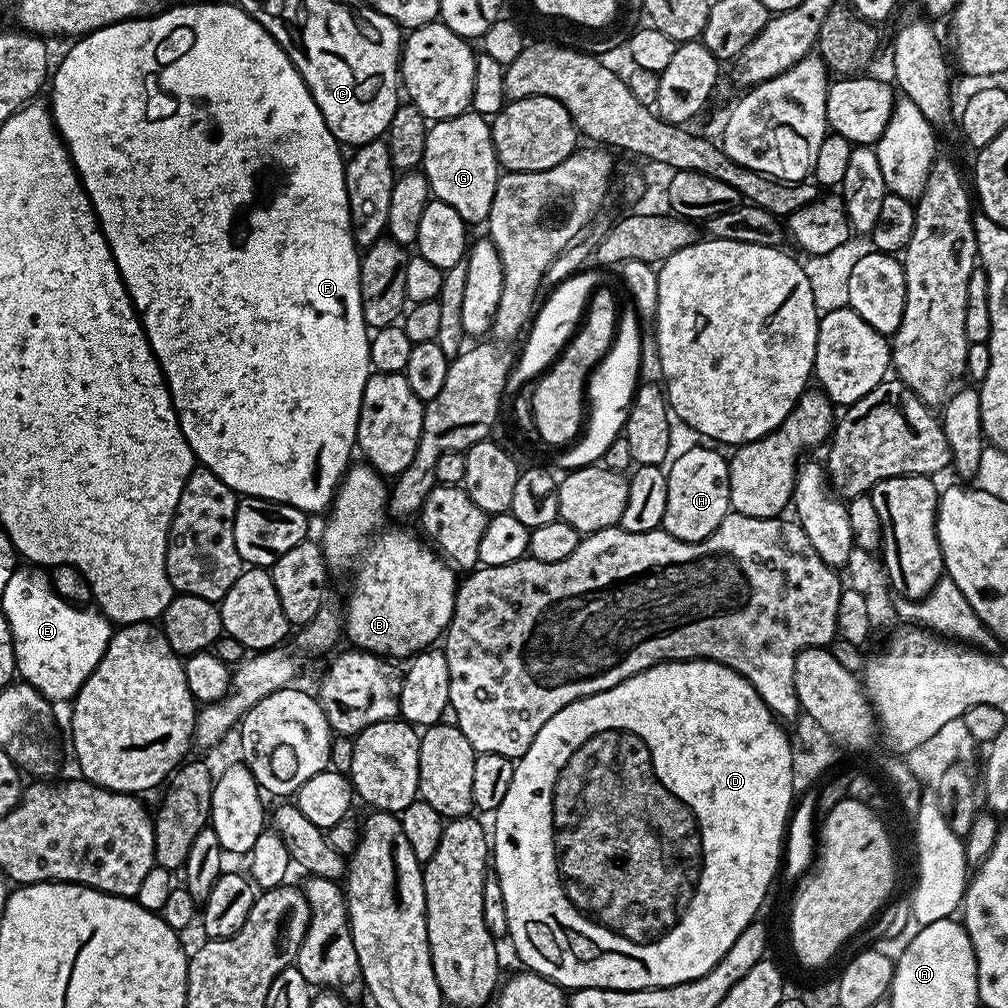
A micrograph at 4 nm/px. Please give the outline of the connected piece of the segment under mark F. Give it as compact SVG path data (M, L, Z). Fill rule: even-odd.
M232 2L232 4L180 4L180 5L178 5L178 6L177 6L177 8L168 8L168 9L166 9L166 8L167 8L167 7L165 7L165 8L164 8L164 9L163 9L163 10L160 10L160 11L157 11L157 12L156 12L156 13L155 13L155 14L149 14L149 15L147 15L147 16L138 16L138 17L136 17L136 19L134 19L134 20L119 20L119 21L118 21L118 22L114 22L114 23L113 23L113 24L107 24L107 25L106 25L106 26L102 26L102 27L101 27L101 28L99 28L99 29L98 29L98 30L94 30L94 31L93 31L93 32L90 32L90 33L88 33L88 35L86 35L86 36L81 36L81 37L79 37L79 39L77 39L77 40L76 40L76 41L75 41L75 43L73 43L73 44L76 44L76 45L74 45L74 46L73 46L73 48L72 48L72 49L70 49L70 50L69 50L69 52L68 52L68 53L66 53L66 54L65 54L65 56L64 56L64 57L62 57L62 58L61 58L61 60L60 60L60 65L58 65L58 66L57 66L57 68L56 68L56 65L55 65L55 68L54 68L54 71L53 71L53 72L52 72L52 73L51 73L51 76L50 76L50 88L51 88L51 84L52 84L52 104L51 104L51 103L50 103L50 115L51 115L51 117L52 117L52 123L53 123L53 124L55 124L55 126L56 126L56 130L57 130L57 132L59 132L59 134L60 134L60 139L61 139L61 140L63 140L63 142L64 142L64 147L65 147L65 148L67 148L67 149L68 149L68 154L69 154L69 156L71 156L71 158L72 158L72 164L73 164L73 166L75 166L75 168L76 168L76 172L77 172L77 174L78 174L78 175L80 175L80 182L81 182L81 184L83 184L83 185L84 185L84 193L85 193L85 194L86 194L86 195L88 195L88 200L89 200L89 202L90 202L90 203L92 203L92 208L93 208L93 210L95 210L95 212L96 212L96 219L97 219L97 220L99 220L99 221L100 221L100 228L101 228L101 230L102 230L102 231L103 231L103 232L104 232L104 237L106 237L106 239L107 239L107 240L108 240L108 245L109 245L109 246L110 246L110 250L111 250L111 251L112 251L112 256L113 256L113 257L114 257L114 259L115 259L115 260L116 260L116 265L117 265L117 266L118 266L118 270L119 270L119 271L120 271L120 276L121 276L121 277L122 277L122 278L123 278L123 280L124 280L124 284L125 284L125 285L126 285L126 286L127 286L127 287L128 287L128 297L130 297L130 299L131 299L131 300L132 300L132 305L133 305L133 306L134 306L134 307L135 307L135 308L136 308L136 310L137 310L137 312L139 312L139 313L140 313L140 318L141 318L141 321L142 321L142 323L143 323L143 325L144 325L144 332L145 332L145 333L146 333L146 335L148 335L148 341L149 341L149 342L150 342L150 346L151 346L151 347L152 347L152 352L153 352L153 354L154 354L154 355L156 355L156 360L157 360L157 362L158 362L158 363L160 363L160 368L161 368L161 370L162 370L162 371L164 371L164 381L165 381L165 382L167 382L167 383L168 383L168 389L169 389L169 390L170 390L170 394L171 394L171 395L172 395L172 404L173 404L173 406L175 406L175 408L176 408L176 417L177 417L177 418L178 418L178 419L180 419L180 429L181 429L181 430L182 430L182 434L183 434L183 435L184 435L184 437L185 437L185 438L186 438L186 442L187 442L187 443L188 443L188 444L189 444L189 445L190 445L190 447L192 447L192 453L194 453L194 455L195 455L195 456L196 456L196 458L197 458L197 461L199 461L199 463L200 463L200 464L201 464L201 465L203 465L203 467L205 467L205 468L209 468L209 470L210 470L210 471L212 471L212 472L213 472L213 474L214 474L214 475L216 475L216 476L217 476L217 478L218 478L218 479L220 479L220 480L221 480L221 481L222 481L222 482L226 482L226 486L230 486L230 487L231 487L231 488L232 488L232 491L233 491L233 492L235 492L235 493L237 493L237 494L239 494L239 495L240 495L240 496L241 496L241 497L245 497L245 496L257 496L257 497L258 497L258 498L262 498L262 499L263 499L263 500L273 500L273 501L274 501L274 502L278 502L278 503L279 503L279 504L289 504L289 505L290 505L290 506L294 506L294 507L295 507L295 508L297 508L297 509L298 509L298 510L302 510L302 511L303 511L303 512L304 512L304 513L306 513L306 514L308 514L308 513L312 513L312 512L321 512L321 514L324 514L324 513L327 513L327 512L328 512L328 511L329 511L329 509L331 509L331 507L332 507L332 501L333 501L333 500L335 500L335 498L336 498L336 490L337 490L337 488L339 488L339 487L340 487L340 482L341 482L341 480L343 480L343 478L344 478L344 474L345 474L345 472L347 472L347 471L348 471L348 469L349 469L349 467L350 467L350 465L351 465L351 464L352 464L352 463L353 463L353 460L352 460L352 452L353 452L353 456L354 456L354 449L355 449L355 448L356 448L356 431L357 431L357 430L358 430L358 418L359 418L359 417L360 417L360 411L361 411L361 410L362 410L362 394L363 394L363 393L364 393L364 391L365 391L365 390L366 390L366 382L367 382L367 381L368 381L368 378L369 378L369 375L370 375L370 354L369 354L369 353L368 353L368 341L369 341L369 339L370 339L370 332L369 332L369 329L368 329L368 328L367 328L367 327L366 327L366 325L365 325L365 323L364 323L364 318L363 318L363 312L362 312L362 302L361 302L361 301L360 301L360 292L359 292L359 274L360 274L360 262L361 262L361 253L360 253L360 252L359 252L359 251L358 251L358 245L357 245L357 243L356 243L356 240L355 240L355 239L354 239L354 237L353 237L353 236L352 236L352 223L351 223L351 222L350 222L350 210L349 210L349 209L348 209L348 195L347 195L347 194L346 194L346 182L345 182L345 181L344 181L344 166L345 166L345 163L346 163L346 160L345 160L345 157L344 157L344 156L343 156L343 155L342 155L342 156L341 156L341 157L340 157L340 151L342 151L342 145L341 145L341 143L340 143L340 141L338 141L338 140L336 140L336 139L335 139L335 138L334 138L334 134L330 134L330 126L326 126L326 118L322 118L322 110L318 110L318 102L314 102L314 98L313 98L313 97L312 97L312 95L311 95L311 94L310 94L310 90L309 90L309 89L308 89L308 87L307 87L307 86L306 86L306 82L305 82L305 81L304 81L304 79L303 79L303 78L302 78L302 74L298 74L298 70L297 70L297 69L296 69L296 67L295 67L295 66L294 66L294 62L290 62L290 58L289 58L289 57L288 57L288 55L287 55L287 54L286 54L286 50L282 50L282 46L278 46L278 42L274 42L274 38L270 38L270 34L269 34L269 33L268 33L268 32L267 32L267 30L266 30L266 29L264 29L264 27L263 27L263 26L261 26L261 24L259 24L259 23L258 23L258 22L254 22L254 18L250 18L250 14L246 14L246 10L245 10L245 9L244 9L244 8L241 8L241 7L240 7L240 5L239 5L239 3L236 3L236 2Z

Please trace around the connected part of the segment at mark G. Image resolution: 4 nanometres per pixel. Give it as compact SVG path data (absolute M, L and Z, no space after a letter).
M471 110L458 114L454 118L435 121L428 130L422 171L428 180L428 191L435 199L446 202L446 206L454 206L454 210L458 210L458 214L469 225L475 226L479 220L480 223L487 221L490 206L494 202L494 190L502 175L500 160L496 156L492 141L491 123Z

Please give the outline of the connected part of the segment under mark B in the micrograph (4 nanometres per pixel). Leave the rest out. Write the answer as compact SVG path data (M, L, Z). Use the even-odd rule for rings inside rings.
M396 532L393 536L384 536L381 540L374 541L372 544L372 553L368 556L368 568L358 569L356 577L352 580L352 589L348 592L348 605L342 608L343 635L346 637L346 640L352 643L349 645L355 646L361 652L373 652L375 656L381 658L396 658L392 656L411 658L415 656L417 652L422 652L426 648L433 647L448 630L448 623L454 614L454 602L456 601L456 590L458 587L458 572L453 565L449 564L443 556L437 553L431 543L425 542L419 535L417 536L418 537L412 532Z

